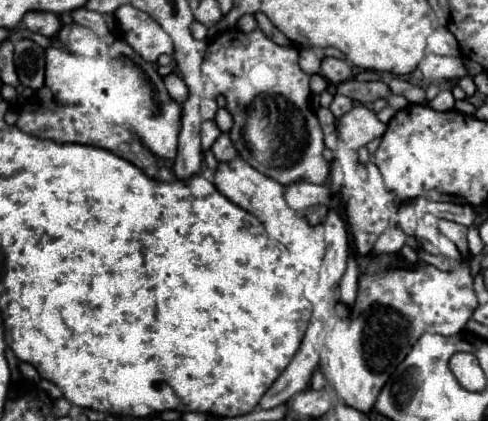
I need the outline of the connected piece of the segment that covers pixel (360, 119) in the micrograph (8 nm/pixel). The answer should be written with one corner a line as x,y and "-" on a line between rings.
355,105
351,111
347,111
339,121
337,121
337,129
339,129
339,137
351,147
351,149
359,149
363,145
367,145
371,139
381,137
387,129
387,125
383,125
377,115
367,109
365,105

